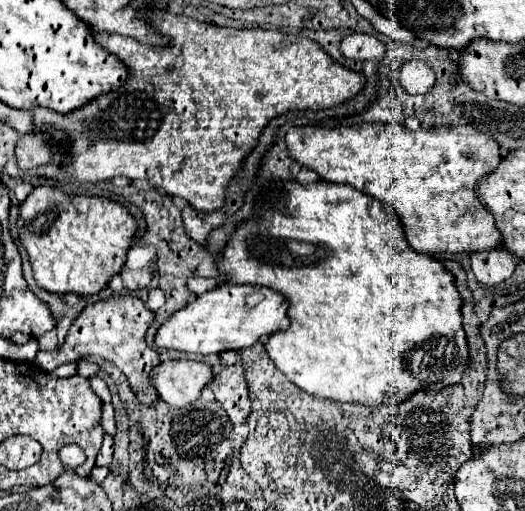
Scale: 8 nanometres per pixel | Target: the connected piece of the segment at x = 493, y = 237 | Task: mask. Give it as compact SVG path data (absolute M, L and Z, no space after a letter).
M366 123L354 127L292 127L286 133L288 155L302 163L304 167L316 171L320 179L328 183L348 183L354 189L372 195L386 205L390 205L402 225L406 239L414 251L424 253L474 253L484 249L496 249L502 245L502 235L494 225L494 217L486 213L478 201L474 187L484 177L490 175L502 155L500 145L486 133L474 127L436 127L436 129L416 129L410 131L398 123Z

